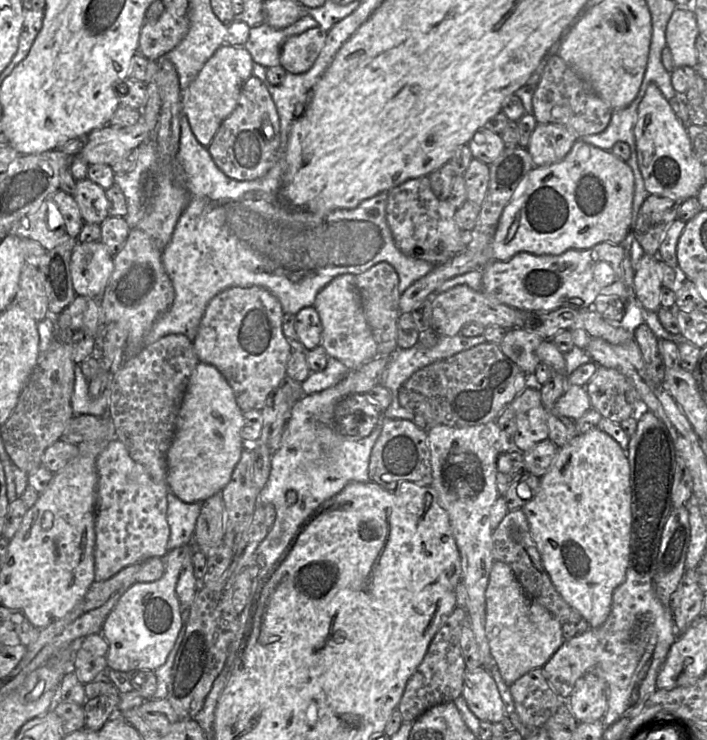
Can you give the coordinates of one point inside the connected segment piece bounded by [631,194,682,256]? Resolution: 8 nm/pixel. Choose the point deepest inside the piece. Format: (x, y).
(656, 214)

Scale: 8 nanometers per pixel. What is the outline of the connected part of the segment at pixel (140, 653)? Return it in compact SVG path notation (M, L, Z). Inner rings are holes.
M192 544L169 550L162 558L164 573L159 580L136 582L120 597L101 628L101 635L108 643L107 669L127 673L140 670L155 671L166 662L182 627L176 584L185 559L192 556L193 551Z

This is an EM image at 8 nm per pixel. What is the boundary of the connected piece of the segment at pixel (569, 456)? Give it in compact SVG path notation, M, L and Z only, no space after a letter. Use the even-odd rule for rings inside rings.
M598 428L579 433L558 449L553 463L540 478L537 493L521 510L527 518L542 564L557 592L581 614L590 628L600 627L610 614L613 592L625 580L629 564L631 486L627 452Z

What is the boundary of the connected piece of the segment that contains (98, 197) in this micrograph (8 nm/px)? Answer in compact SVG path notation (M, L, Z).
M88 178L76 181L73 197L84 223L100 225L109 216L105 190Z

